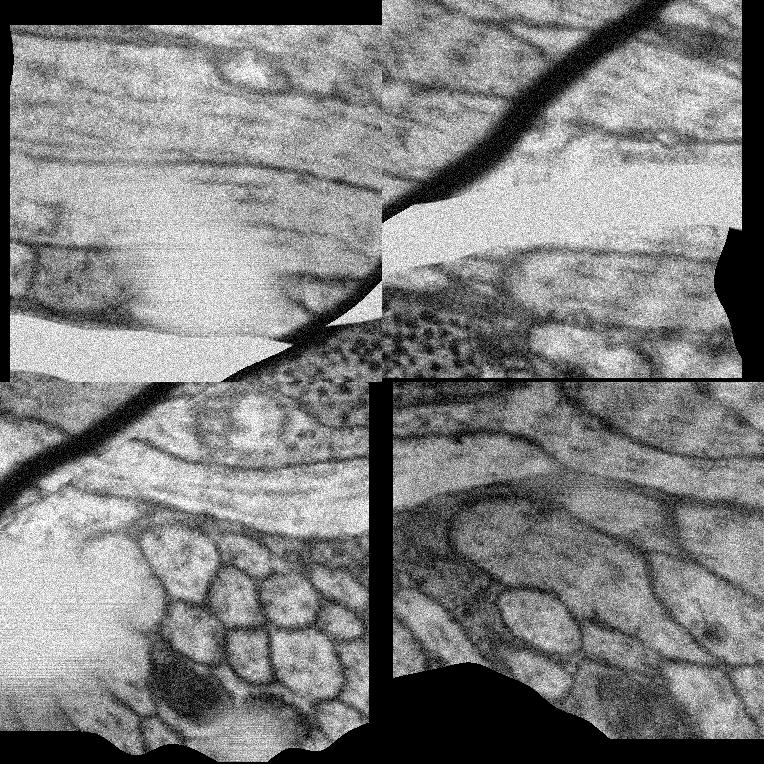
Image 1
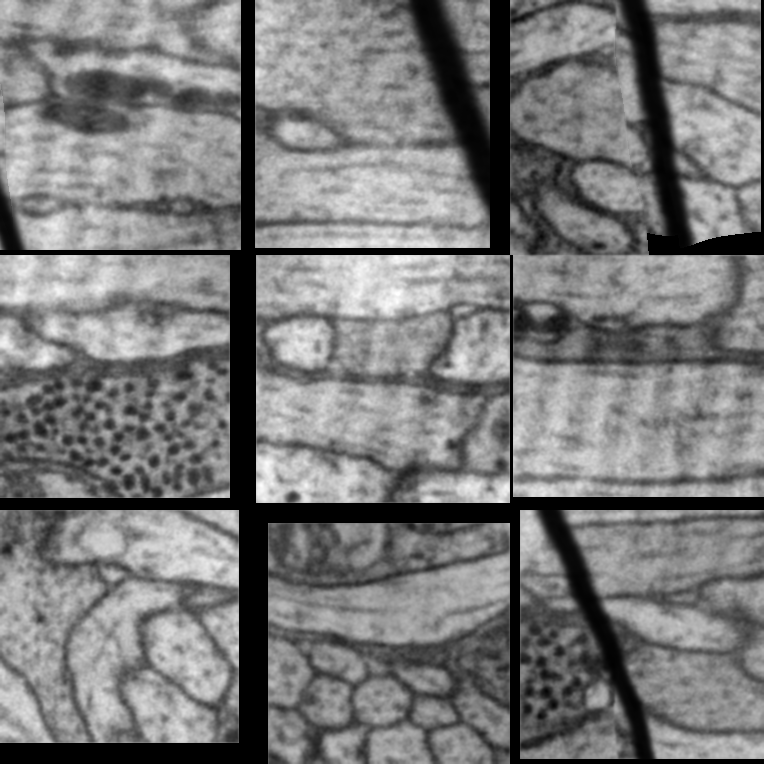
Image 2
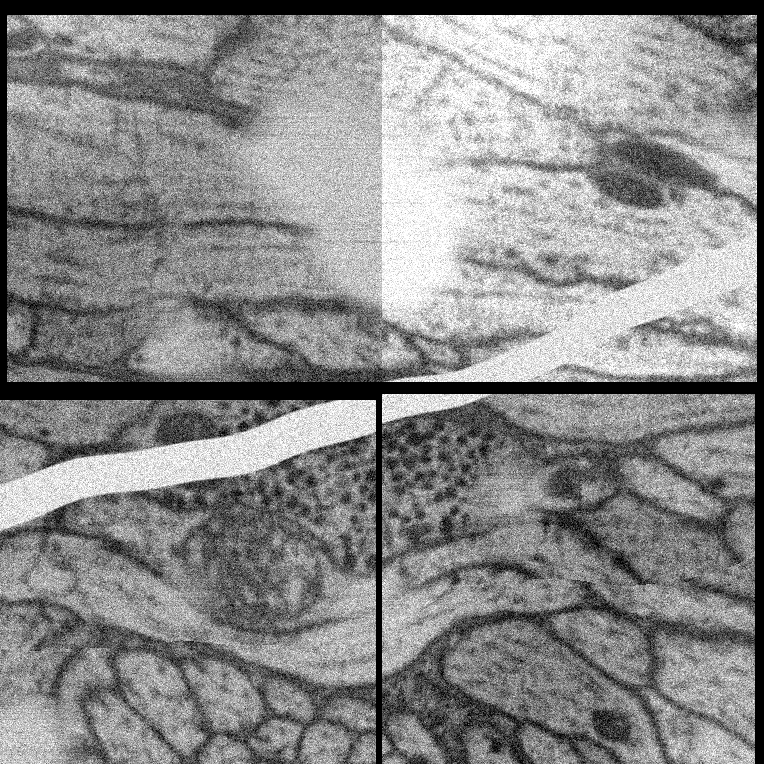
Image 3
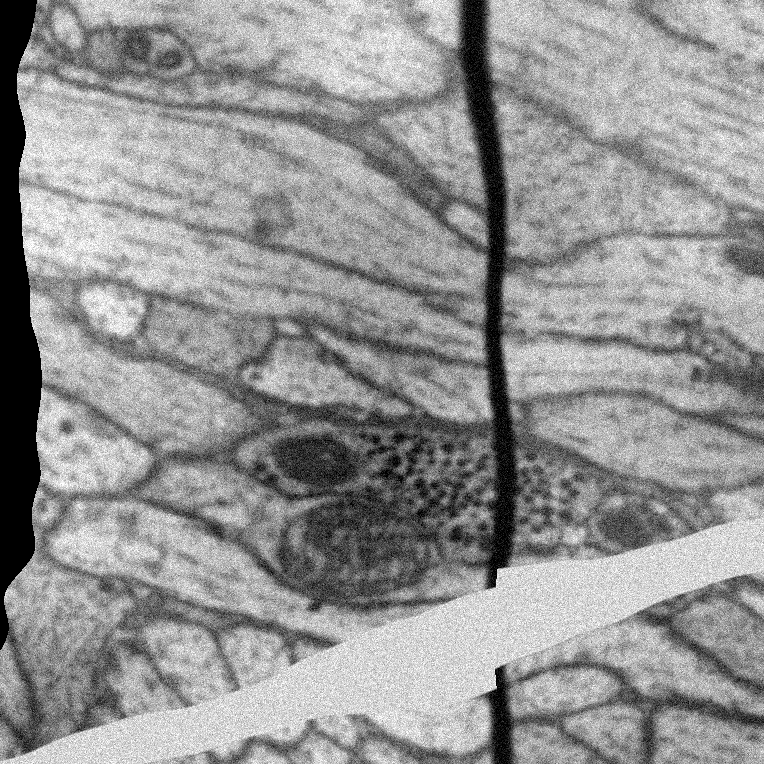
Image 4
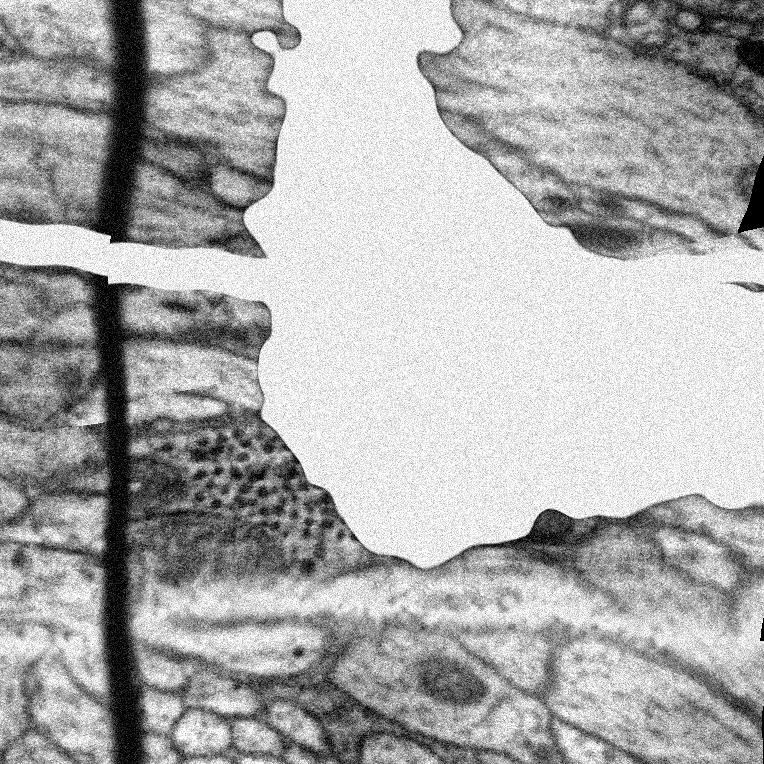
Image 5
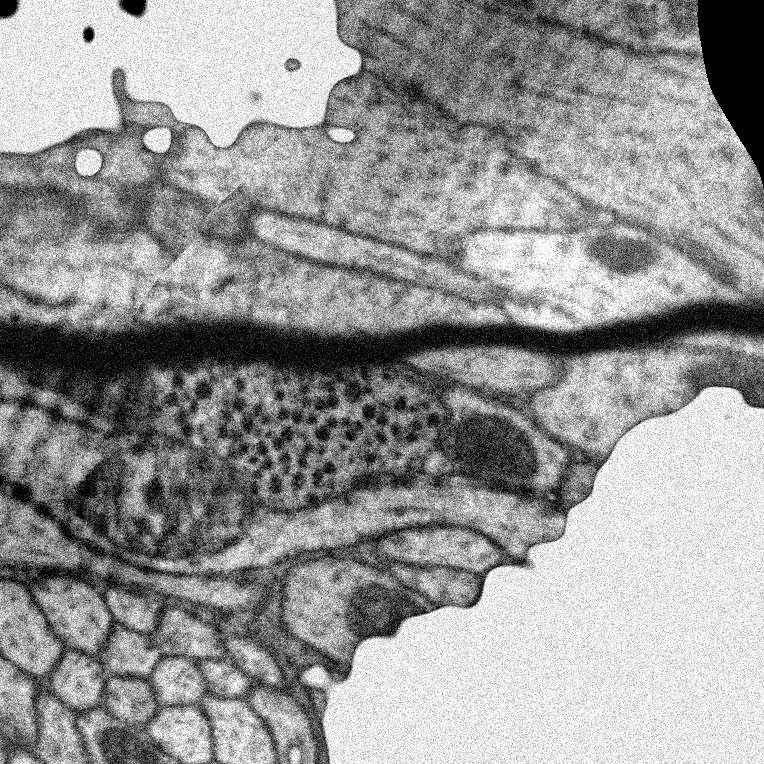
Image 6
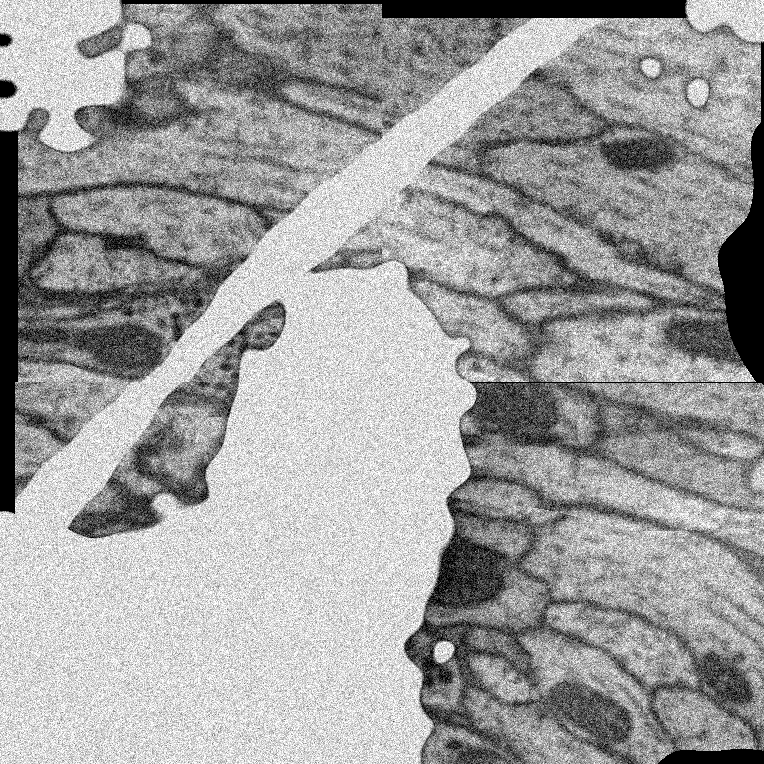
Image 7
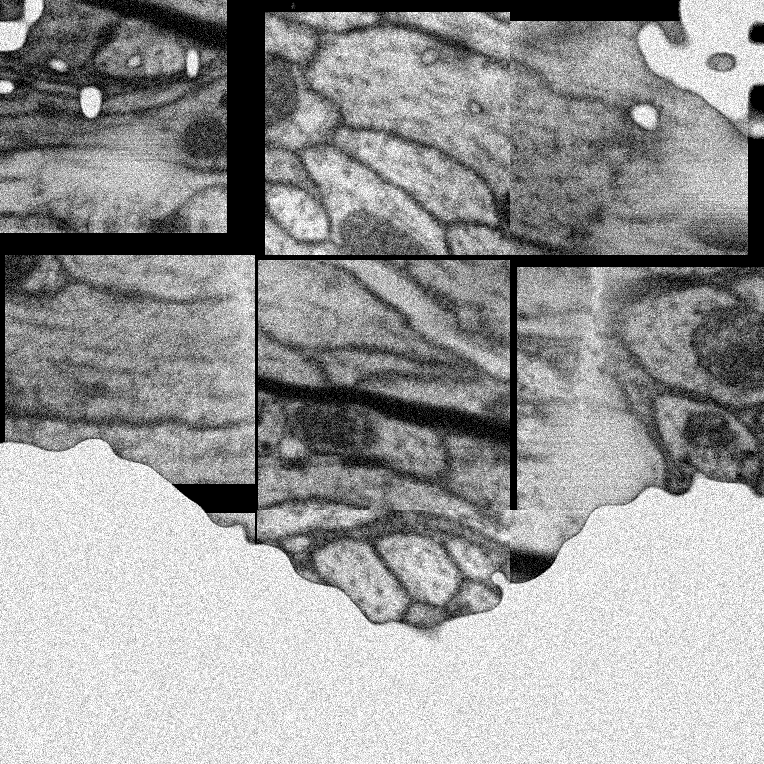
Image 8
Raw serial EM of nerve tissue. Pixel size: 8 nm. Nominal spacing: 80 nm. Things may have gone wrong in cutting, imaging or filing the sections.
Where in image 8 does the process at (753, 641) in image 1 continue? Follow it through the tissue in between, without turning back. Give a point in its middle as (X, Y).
(453, 194)

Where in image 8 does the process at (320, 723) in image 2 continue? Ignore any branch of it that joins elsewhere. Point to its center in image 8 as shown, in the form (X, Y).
(477, 607)

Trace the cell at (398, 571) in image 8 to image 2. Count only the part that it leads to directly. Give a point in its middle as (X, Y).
(279, 674)

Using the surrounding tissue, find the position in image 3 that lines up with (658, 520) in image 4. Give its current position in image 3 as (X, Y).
(588, 472)

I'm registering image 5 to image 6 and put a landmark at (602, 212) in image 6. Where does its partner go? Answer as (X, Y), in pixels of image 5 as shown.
(602, 200)

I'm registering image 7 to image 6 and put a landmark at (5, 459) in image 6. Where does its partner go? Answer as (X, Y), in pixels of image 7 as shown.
(39, 395)

